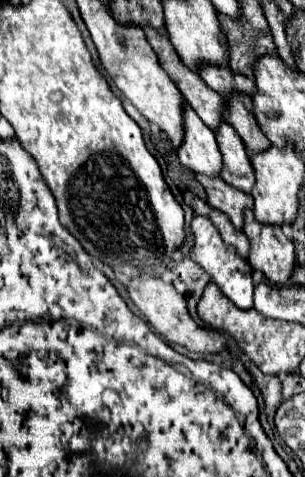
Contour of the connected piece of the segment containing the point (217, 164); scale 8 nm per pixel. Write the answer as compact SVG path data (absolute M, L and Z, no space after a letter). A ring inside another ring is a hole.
M185 104L185 138L177 152L179 162L195 174L217 178L223 168L223 156L219 152L215 132L205 128L193 108Z

